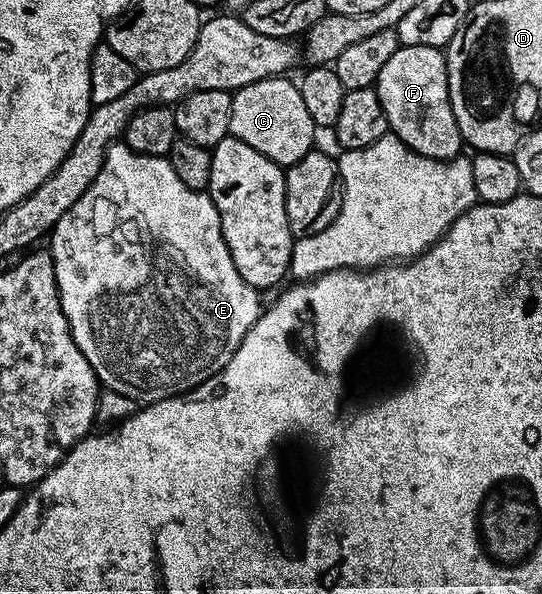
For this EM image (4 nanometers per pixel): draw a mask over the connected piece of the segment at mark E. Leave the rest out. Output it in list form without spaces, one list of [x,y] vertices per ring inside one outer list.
[[[122,142],[111,144],[101,166],[101,174],[97,174],[93,186],[89,186],[89,190],[85,190],[85,194],[81,194],[81,198],[77,198],[77,202],[73,202],[65,214],[61,214],[49,233],[50,240],[49,251],[53,258],[61,310],[69,322],[73,342],[77,342],[81,354],[89,358],[89,366],[93,366],[104,389],[117,390],[117,394],[125,394],[125,398],[133,398],[140,405],[156,404],[158,400],[180,396],[198,384],[204,384],[211,376],[219,375],[259,317],[260,289],[249,286],[249,282],[237,274],[237,266],[233,266],[229,246],[225,246],[225,238],[221,234],[221,218],[217,214],[217,206],[206,191],[189,190],[189,186],[177,178],[170,159],[137,154]]]

